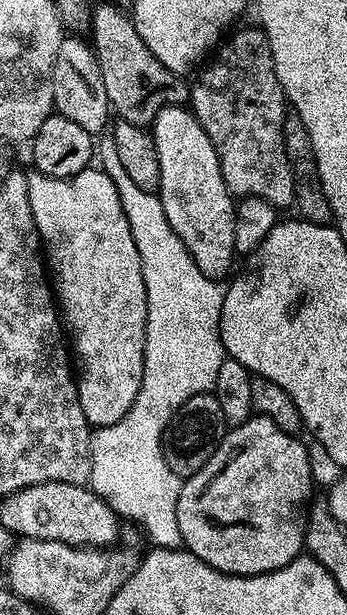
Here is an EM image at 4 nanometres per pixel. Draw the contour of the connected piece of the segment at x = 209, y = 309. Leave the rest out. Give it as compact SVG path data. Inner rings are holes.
M105 137L100 140L99 167L100 170L107 173L107 177L111 177L111 181L119 193L119 201L123 205L123 213L127 213L127 225L131 225L131 237L135 237L135 249L139 249L139 257L141 258L141 264L143 265L143 285L147 289L147 325L145 326L143 385L139 385L139 397L135 399L135 405L131 405L131 409L127 411L124 417L119 421L115 421L115 425L96 428L96 430L90 434L91 477L89 478L88 486L100 499L104 499L105 502L117 512L118 516L125 518L126 515L127 518L135 519L141 526L145 527L146 533L149 534L150 540L148 542L152 544L152 546L181 547L182 541L181 534L179 533L177 506L179 505L179 493L181 492L183 479L182 476L171 473L171 465L167 465L167 461L161 455L161 438L167 429L167 425L175 417L177 410L179 410L191 397L212 392L213 386L215 385L215 377L219 377L219 365L223 365L223 361L227 358L225 346L223 345L221 334L219 333L219 321L221 320L221 310L223 309L225 287L222 286L218 280L208 279L199 269L199 265L195 265L191 253L187 253L187 245L183 245L183 241L179 241L179 233L175 233L175 229L171 229L171 221L167 221L167 213L163 213L160 194L148 191L147 189L142 189L141 186L135 185L135 180L129 176L127 168L123 166L123 160L119 158L119 152L115 149L115 141L112 137Z

